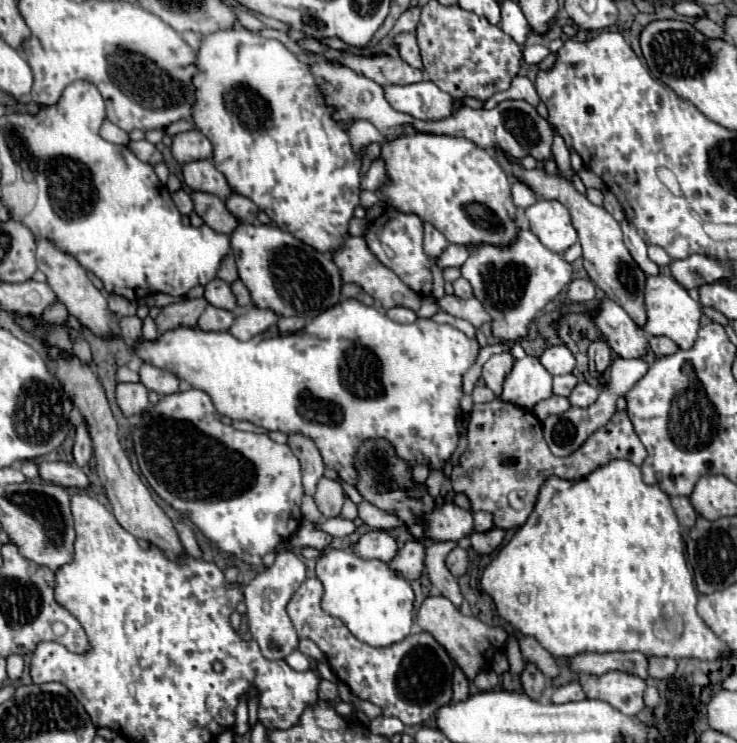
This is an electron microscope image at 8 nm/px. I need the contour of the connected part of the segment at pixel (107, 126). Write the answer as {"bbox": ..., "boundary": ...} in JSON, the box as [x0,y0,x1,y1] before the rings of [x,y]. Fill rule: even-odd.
{"bbox":[99,120,129,144],"boundary":[[[105,120],[103,122],[103,126],[101,126],[101,132],[99,132],[105,140],[109,140],[109,142],[113,142],[113,144],[129,144],[129,136],[121,130],[121,128],[117,128],[115,124],[111,124],[109,120]]]}

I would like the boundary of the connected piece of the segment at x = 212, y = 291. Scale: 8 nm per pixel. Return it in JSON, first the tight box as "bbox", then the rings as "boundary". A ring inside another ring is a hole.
{"bbox":[205,280,237,310],"boundary":[[[211,280],[207,286],[205,286],[205,298],[209,304],[217,306],[217,308],[223,308],[223,310],[235,310],[237,306],[237,300],[235,300],[235,294],[231,290],[229,284],[225,284],[223,280]]]}

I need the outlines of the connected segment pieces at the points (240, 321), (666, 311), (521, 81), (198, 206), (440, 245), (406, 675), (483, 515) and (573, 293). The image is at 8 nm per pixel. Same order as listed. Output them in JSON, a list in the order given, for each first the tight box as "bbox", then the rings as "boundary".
[{"bbox":[229,308,277,340],"boundary":[[[251,308],[245,314],[239,314],[235,318],[235,324],[229,328],[229,332],[239,338],[239,340],[249,340],[255,334],[265,332],[269,326],[273,326],[277,322],[277,314],[273,310],[261,310],[261,308]]]},{"bbox":[645,274,701,350],"boundary":[[[659,274],[659,276],[649,276],[647,278],[645,306],[647,306],[647,324],[645,324],[647,334],[667,336],[683,350],[693,346],[693,342],[697,340],[697,330],[699,330],[699,320],[701,320],[701,306],[671,276]]]},{"bbox":[483,76,539,110],"boundary":[[[517,76],[517,78],[513,80],[513,84],[511,84],[509,90],[499,92],[497,96],[491,96],[491,98],[483,104],[483,108],[485,108],[485,110],[491,110],[491,108],[495,108],[499,102],[503,102],[503,100],[525,100],[525,102],[529,102],[531,106],[537,106],[537,104],[539,104],[539,94],[537,94],[537,90],[535,90],[535,84],[533,84],[529,78]]]},{"bbox":[191,192,239,234],"boundary":[[[193,192],[191,198],[195,202],[195,212],[215,232],[231,234],[239,226],[239,220],[227,210],[227,206],[221,198],[217,198],[213,194],[205,194],[205,192]]]},{"bbox":[423,222,447,258],"boundary":[[[423,222],[423,226],[425,226],[425,242],[423,242],[423,246],[425,246],[425,252],[429,254],[429,256],[433,256],[433,258],[437,258],[445,248],[447,248],[447,238],[439,232],[439,230],[435,230],[435,226],[433,224],[429,224],[429,222]]]},{"bbox":[287,578,455,726],"boundary":[[[309,578],[293,594],[287,604],[287,612],[299,638],[309,638],[321,648],[333,672],[343,684],[349,686],[353,696],[377,704],[383,710],[383,716],[395,716],[409,726],[425,722],[437,708],[451,702],[451,674],[455,664],[431,634],[411,634],[387,648],[373,648],[357,640],[339,618],[325,614],[321,608],[321,598],[323,584],[317,578]]]},{"bbox":[473,512,495,532],"boundary":[[[475,512],[473,516],[475,516],[475,532],[487,532],[495,528],[493,516],[489,512]]]},{"bbox":[567,280,595,304],"boundary":[[[573,280],[567,290],[567,302],[579,304],[579,302],[589,302],[595,298],[595,284],[591,280]]]}]

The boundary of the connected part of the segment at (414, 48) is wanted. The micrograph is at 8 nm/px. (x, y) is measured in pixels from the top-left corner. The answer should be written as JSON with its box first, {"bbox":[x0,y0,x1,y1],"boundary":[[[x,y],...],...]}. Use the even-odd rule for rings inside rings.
{"bbox":[397,32,423,70],"boundary":[[[403,32],[403,34],[399,34],[399,36],[397,36],[397,44],[399,44],[399,54],[401,54],[401,58],[403,58],[409,66],[413,66],[413,68],[417,68],[417,70],[423,70],[415,34],[413,34],[413,32]]]}

